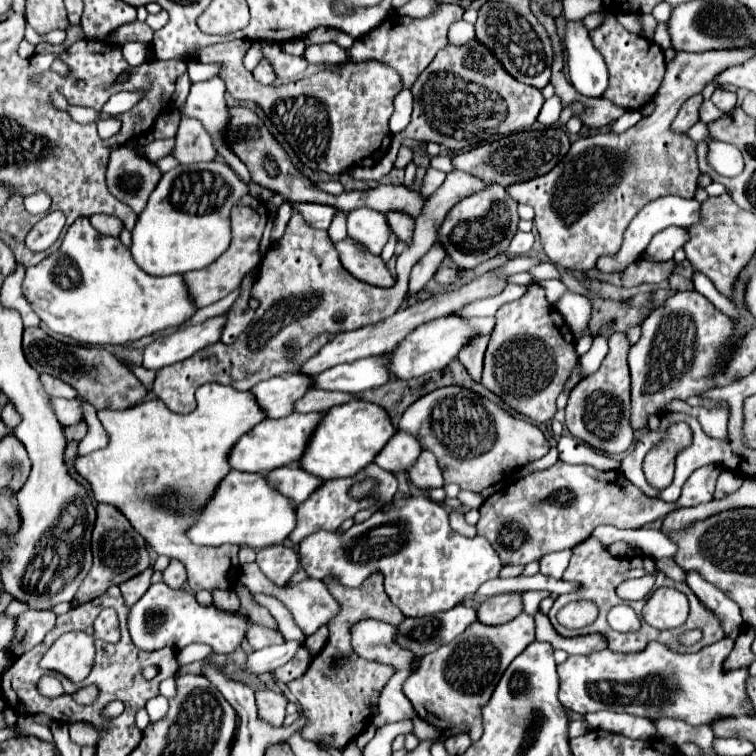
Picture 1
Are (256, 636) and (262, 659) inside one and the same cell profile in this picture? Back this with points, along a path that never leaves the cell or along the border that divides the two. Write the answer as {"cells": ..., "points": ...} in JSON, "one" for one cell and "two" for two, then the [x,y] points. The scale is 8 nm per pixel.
{"cells":"two","points":[[255,651],[262,650],[267,646],[283,644],[285,640]]}

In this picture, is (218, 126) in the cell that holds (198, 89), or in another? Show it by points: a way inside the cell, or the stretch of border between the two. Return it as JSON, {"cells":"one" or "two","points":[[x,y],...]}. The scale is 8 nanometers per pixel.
{"cells":"one","points":[[209,108]]}

